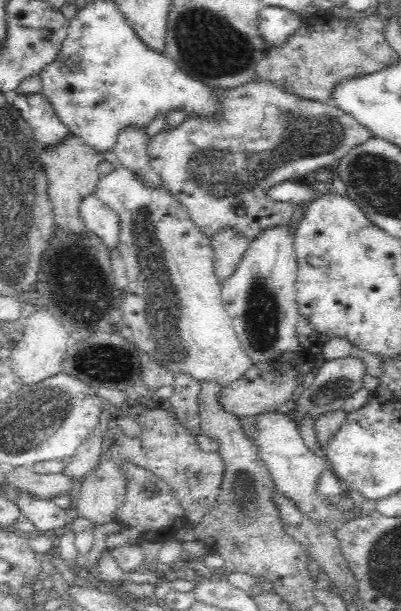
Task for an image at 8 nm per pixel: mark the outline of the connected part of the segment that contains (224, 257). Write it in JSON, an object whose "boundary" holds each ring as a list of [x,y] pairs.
{"boundary":[[[222,231],[211,237],[214,275],[219,284],[223,284],[239,266],[250,243],[247,239],[235,235],[233,231]]]}

